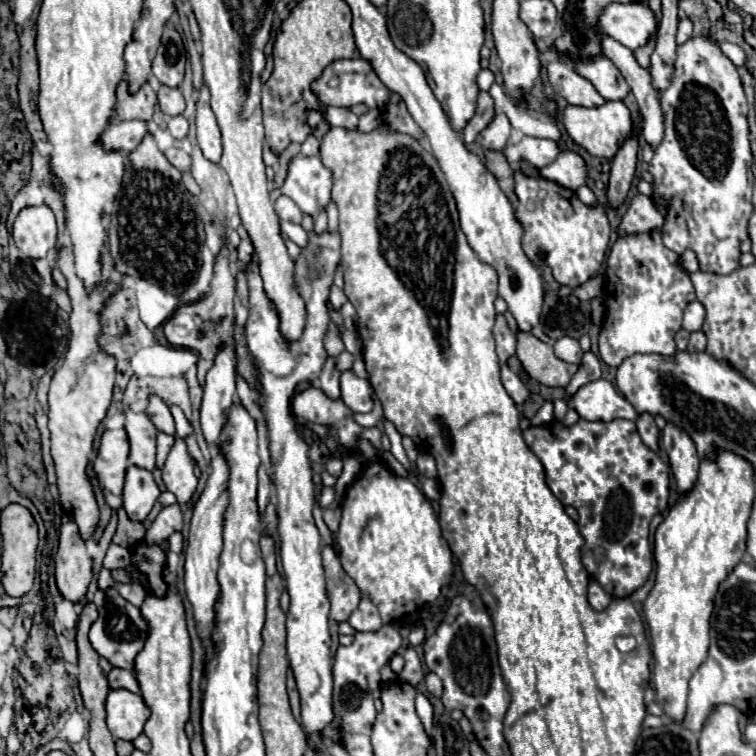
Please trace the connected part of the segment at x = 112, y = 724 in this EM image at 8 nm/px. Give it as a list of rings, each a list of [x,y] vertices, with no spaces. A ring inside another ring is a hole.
[[[112,690],[106,700],[106,724],[114,738],[118,740],[136,740],[142,730],[144,722],[148,720],[148,706],[140,694],[132,694],[128,690]]]

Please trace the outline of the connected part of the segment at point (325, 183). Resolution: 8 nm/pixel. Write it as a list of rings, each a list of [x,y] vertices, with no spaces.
[[[296,156],[290,162],[288,178],[278,194],[290,196],[302,212],[316,216],[320,208],[330,202],[332,170],[328,170],[318,156]]]

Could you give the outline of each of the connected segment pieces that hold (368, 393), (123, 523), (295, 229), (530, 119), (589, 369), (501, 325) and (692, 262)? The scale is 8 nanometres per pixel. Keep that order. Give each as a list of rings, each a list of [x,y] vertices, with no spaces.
[[[344,372],[340,376],[342,402],[352,412],[370,412],[372,410],[372,386],[368,380],[358,378],[354,372]]]
[[[120,508],[118,510],[118,530],[116,530],[116,536],[112,542],[120,544],[120,546],[134,546],[138,540],[144,538],[144,530],[146,530],[146,526],[142,522],[132,522],[126,516],[126,510]]]
[[[280,222],[280,228],[284,234],[288,234],[294,242],[298,242],[300,246],[306,246],[306,236],[304,230],[298,224],[290,224],[290,222]]]
[[[494,84],[490,88],[492,98],[496,100],[496,106],[510,118],[512,128],[524,132],[526,136],[536,136],[536,138],[550,138],[554,142],[558,142],[560,138],[560,130],[556,128],[556,124],[552,120],[544,120],[544,116],[540,114],[532,114],[532,110],[528,108],[516,108],[514,102],[506,96],[504,88],[500,84]]]
[[[586,352],[582,362],[580,362],[580,370],[574,374],[574,378],[570,380],[570,384],[566,386],[568,394],[576,394],[576,390],[580,390],[580,386],[586,386],[588,382],[600,380],[602,372],[600,372],[600,362],[592,352]]]
[[[504,316],[496,318],[494,338],[496,338],[496,354],[498,354],[500,362],[504,364],[510,356],[516,354],[516,336],[508,330],[508,324],[506,324]]]
[[[686,250],[684,254],[682,254],[682,266],[692,274],[692,272],[698,272],[700,270],[700,264],[698,264],[698,258],[696,258],[696,252],[692,252],[692,250]]]

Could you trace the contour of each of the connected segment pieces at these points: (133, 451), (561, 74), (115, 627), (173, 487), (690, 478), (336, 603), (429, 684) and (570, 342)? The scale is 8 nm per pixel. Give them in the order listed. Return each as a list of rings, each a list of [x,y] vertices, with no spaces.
[[[126,410],[126,432],[130,440],[130,464],[148,472],[156,468],[156,426],[146,414]]]
[[[550,62],[548,66],[548,82],[554,88],[554,92],[564,98],[568,104],[576,106],[600,106],[604,104],[604,98],[596,92],[596,88],[582,76],[574,72],[574,68],[566,62]]]
[[[116,588],[106,590],[106,604],[100,612],[100,618],[90,628],[90,642],[94,650],[106,658],[114,668],[124,668],[134,672],[134,660],[136,654],[144,648],[144,642],[148,638],[148,622],[140,614],[140,608],[132,606],[128,600],[124,600]]]
[[[176,438],[176,444],[166,458],[166,464],[162,468],[162,480],[166,488],[178,498],[180,508],[186,508],[196,492],[198,478],[192,472],[192,458],[186,450],[186,444],[180,438]]]
[[[672,424],[662,430],[664,450],[670,458],[670,468],[678,484],[678,494],[688,494],[696,486],[696,474],[700,470],[700,458],[690,436]]]
[[[322,546],[322,560],[326,568],[326,590],[330,598],[330,618],[336,622],[348,620],[348,616],[360,604],[360,588],[344,572],[332,546]]]
[[[430,672],[428,676],[426,676],[426,688],[428,688],[428,692],[432,694],[432,696],[436,696],[436,698],[442,698],[442,692],[444,692],[444,686],[442,686],[442,680],[434,674],[434,672]]]
[[[558,338],[554,344],[554,354],[564,362],[578,364],[584,352],[580,350],[580,344],[576,338]]]

